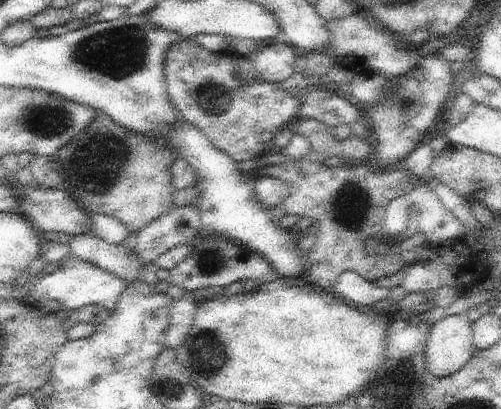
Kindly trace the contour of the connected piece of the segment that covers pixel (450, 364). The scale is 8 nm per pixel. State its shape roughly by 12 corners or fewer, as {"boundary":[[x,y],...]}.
{"boundary":[[467,314],[430,329],[427,371],[459,372],[476,350]]}

